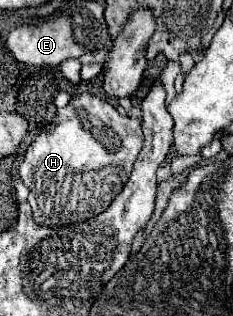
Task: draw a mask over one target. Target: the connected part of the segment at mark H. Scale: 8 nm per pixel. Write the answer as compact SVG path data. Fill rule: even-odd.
M84 92L74 96L66 108L56 108L54 120L36 138L24 154L22 182L30 190L28 204L34 210L34 222L60 228L102 214L122 192L142 150L142 122L122 116L106 100ZM90 128L94 130L92 142Z

